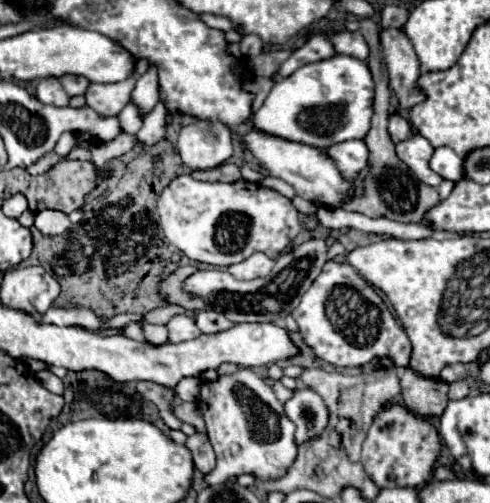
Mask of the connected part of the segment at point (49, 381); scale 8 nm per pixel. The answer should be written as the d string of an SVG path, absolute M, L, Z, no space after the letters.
M43 370L43 372L37 372L37 378L39 382L49 390L49 392L55 392L55 394L63 394L63 380L57 378L55 374L51 374L49 370Z

